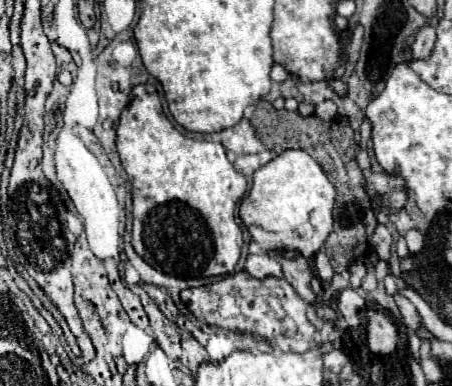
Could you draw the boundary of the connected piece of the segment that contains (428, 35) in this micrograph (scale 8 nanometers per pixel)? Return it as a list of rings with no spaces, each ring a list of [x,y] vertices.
[[[425,25],[416,35],[415,41],[411,46],[412,59],[425,59],[432,53],[436,42],[436,27]]]

